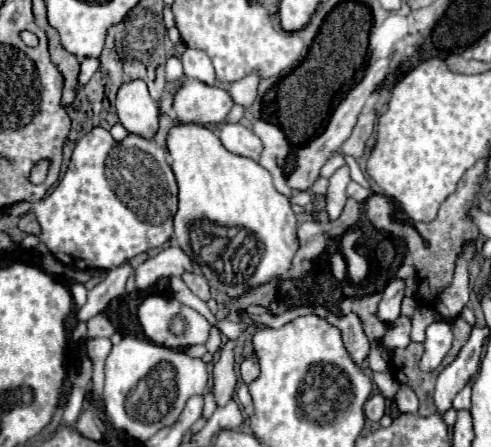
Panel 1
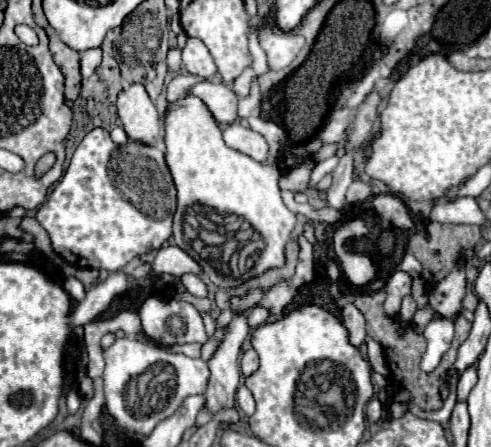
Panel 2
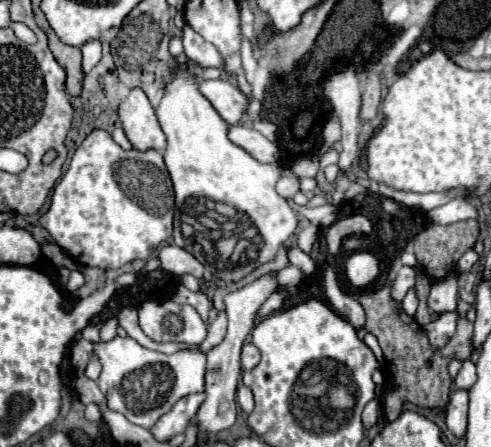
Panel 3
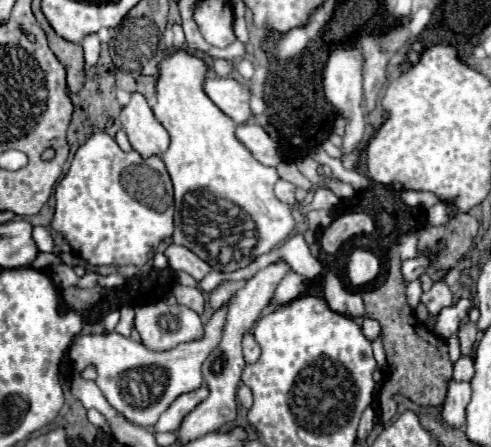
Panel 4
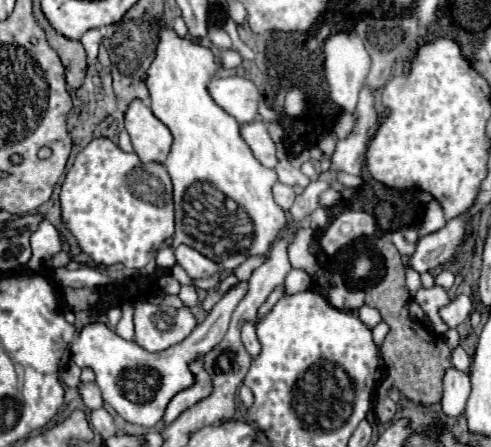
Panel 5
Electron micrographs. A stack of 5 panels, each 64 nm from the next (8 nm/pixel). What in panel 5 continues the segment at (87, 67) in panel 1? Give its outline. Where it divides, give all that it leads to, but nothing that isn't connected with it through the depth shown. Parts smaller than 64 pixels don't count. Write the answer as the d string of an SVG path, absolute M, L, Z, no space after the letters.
M88 30L88 32L80 38L80 42L84 44L86 54L88 54L90 58L96 58L96 56L98 56L98 46L100 46L100 40L102 40L100 30Z

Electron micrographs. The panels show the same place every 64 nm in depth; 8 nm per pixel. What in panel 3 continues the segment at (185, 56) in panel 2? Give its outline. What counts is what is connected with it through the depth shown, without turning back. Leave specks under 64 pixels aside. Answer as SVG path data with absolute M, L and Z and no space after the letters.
M188 24L182 30L184 36L184 54L188 56L188 60L192 64L200 64L204 68L210 66L220 66L220 52L216 52L216 48L212 44L208 44L198 32L192 32L192 28L188 28Z

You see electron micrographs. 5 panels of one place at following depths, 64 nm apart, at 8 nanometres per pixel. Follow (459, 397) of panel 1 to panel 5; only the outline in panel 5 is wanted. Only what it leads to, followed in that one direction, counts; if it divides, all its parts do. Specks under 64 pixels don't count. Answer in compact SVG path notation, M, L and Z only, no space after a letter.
M456 346L456 348L452 350L452 364L454 364L458 370L462 370L462 372L470 372L470 358L468 358L468 354L464 352L462 346Z

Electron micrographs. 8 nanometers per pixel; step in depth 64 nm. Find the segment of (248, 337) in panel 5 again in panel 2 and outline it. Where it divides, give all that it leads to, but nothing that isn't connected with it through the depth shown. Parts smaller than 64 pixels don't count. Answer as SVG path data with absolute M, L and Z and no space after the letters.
M248 348L248 350L244 350L244 354L242 354L242 374L244 376L250 376L252 372L256 372L256 368L258 368L258 356L256 356L256 350L254 348Z

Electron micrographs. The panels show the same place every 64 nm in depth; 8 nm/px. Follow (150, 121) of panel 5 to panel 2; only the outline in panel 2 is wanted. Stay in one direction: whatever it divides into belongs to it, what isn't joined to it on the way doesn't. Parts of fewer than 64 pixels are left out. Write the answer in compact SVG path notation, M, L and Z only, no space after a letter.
M132 84L118 94L118 116L130 140L156 146L162 142L160 116L142 84Z

